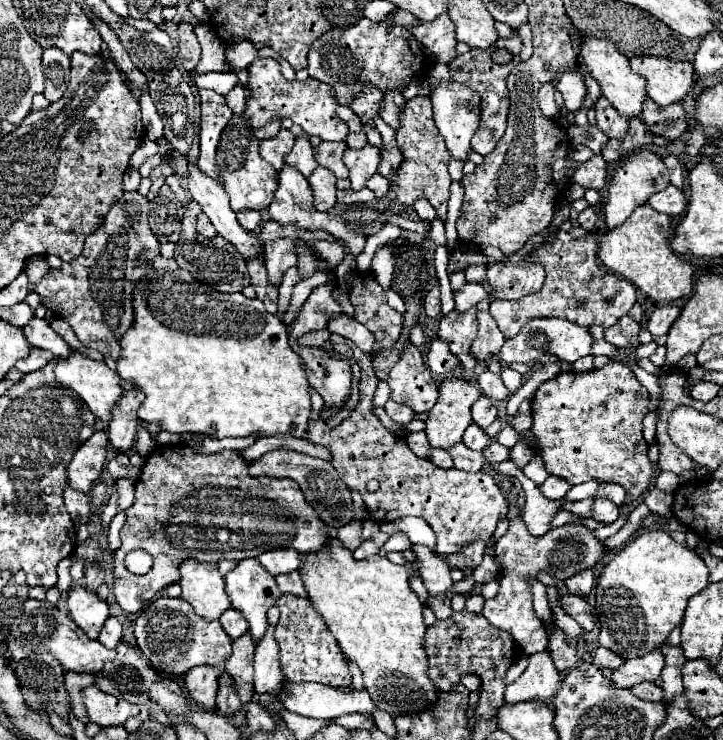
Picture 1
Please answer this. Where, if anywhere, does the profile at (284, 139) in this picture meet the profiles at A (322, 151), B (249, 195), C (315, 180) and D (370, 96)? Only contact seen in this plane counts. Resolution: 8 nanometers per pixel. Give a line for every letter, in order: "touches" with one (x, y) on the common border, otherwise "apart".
A: apart
B: touches (265, 159)
C: apart
D: apart

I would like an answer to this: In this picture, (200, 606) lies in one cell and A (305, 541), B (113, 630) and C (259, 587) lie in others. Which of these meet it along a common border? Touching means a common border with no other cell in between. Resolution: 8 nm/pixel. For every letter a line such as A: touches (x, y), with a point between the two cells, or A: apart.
A: touches (193, 559)
B: apart
C: touches (226, 593)

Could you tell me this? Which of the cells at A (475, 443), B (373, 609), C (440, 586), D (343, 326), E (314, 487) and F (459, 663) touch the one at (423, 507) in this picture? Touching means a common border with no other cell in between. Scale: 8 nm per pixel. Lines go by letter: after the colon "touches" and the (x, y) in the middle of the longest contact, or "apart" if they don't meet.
A: apart
B: apart
C: touches (439, 554)
D: touches (359, 348)
E: touches (339, 476)
F: apart

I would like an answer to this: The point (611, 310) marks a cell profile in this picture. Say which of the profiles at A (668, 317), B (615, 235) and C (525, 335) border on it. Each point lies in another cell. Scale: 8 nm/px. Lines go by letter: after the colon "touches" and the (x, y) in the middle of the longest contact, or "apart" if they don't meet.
A: apart
B: touches (612, 271)
C: touches (548, 317)

